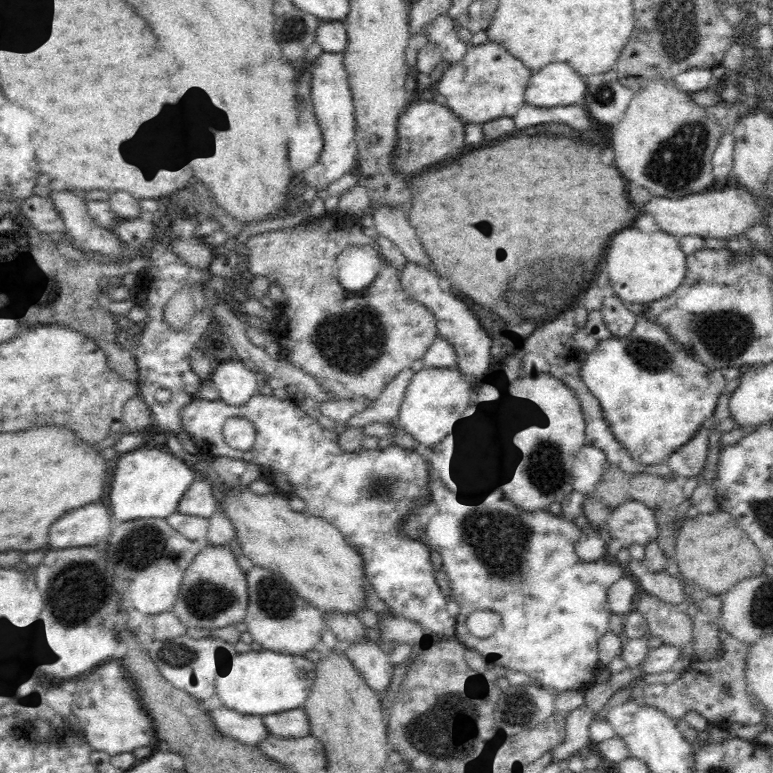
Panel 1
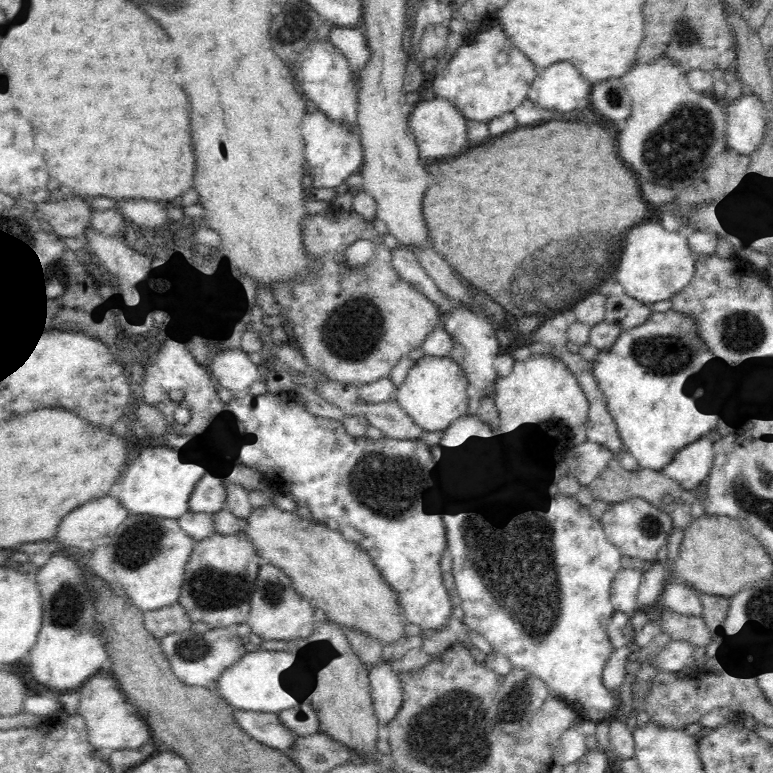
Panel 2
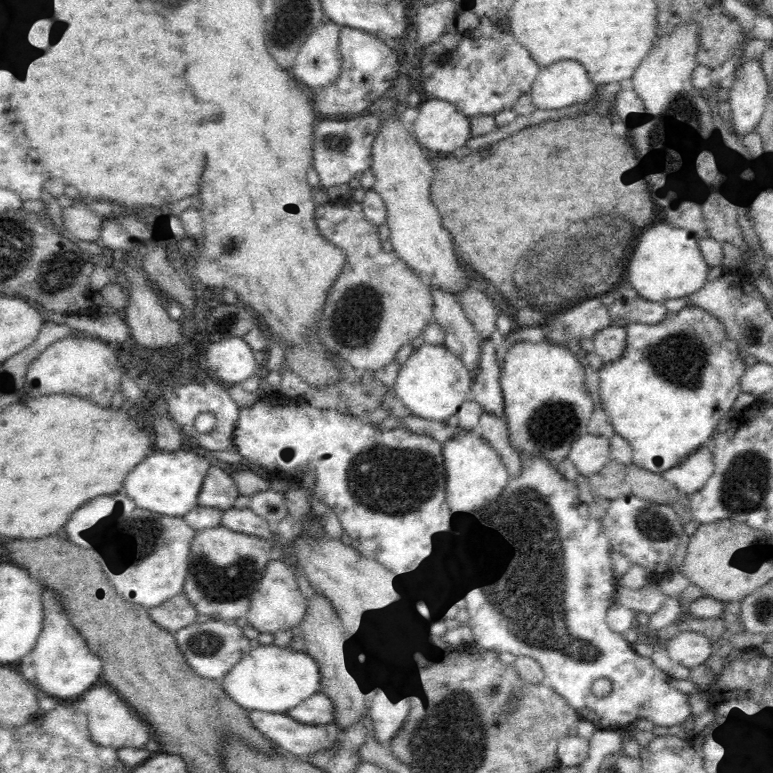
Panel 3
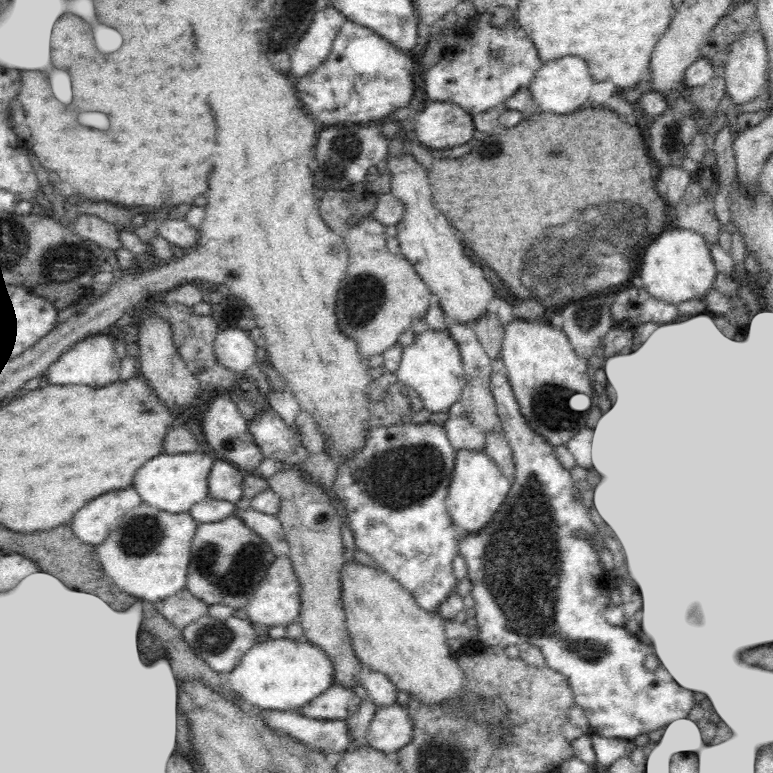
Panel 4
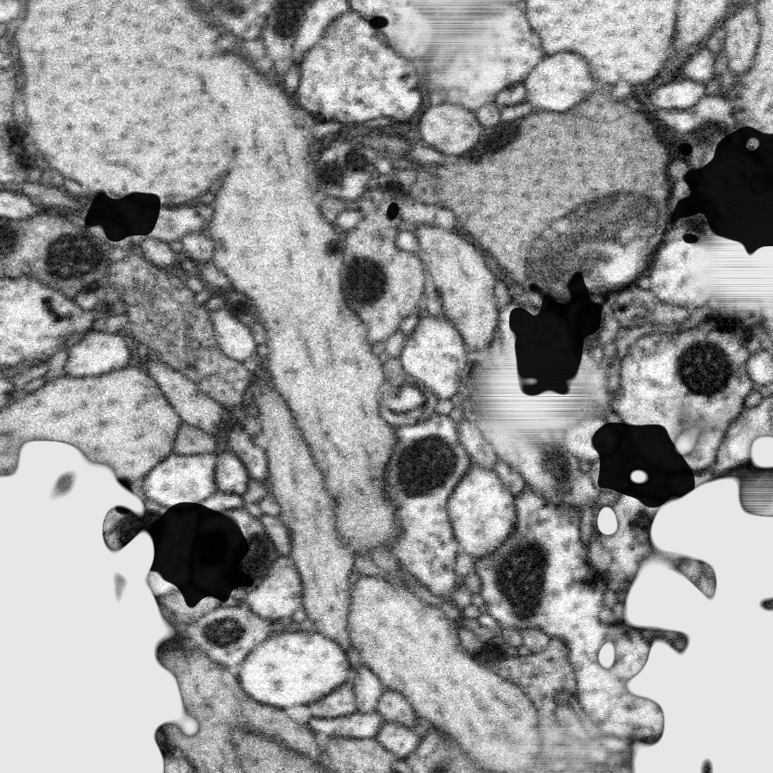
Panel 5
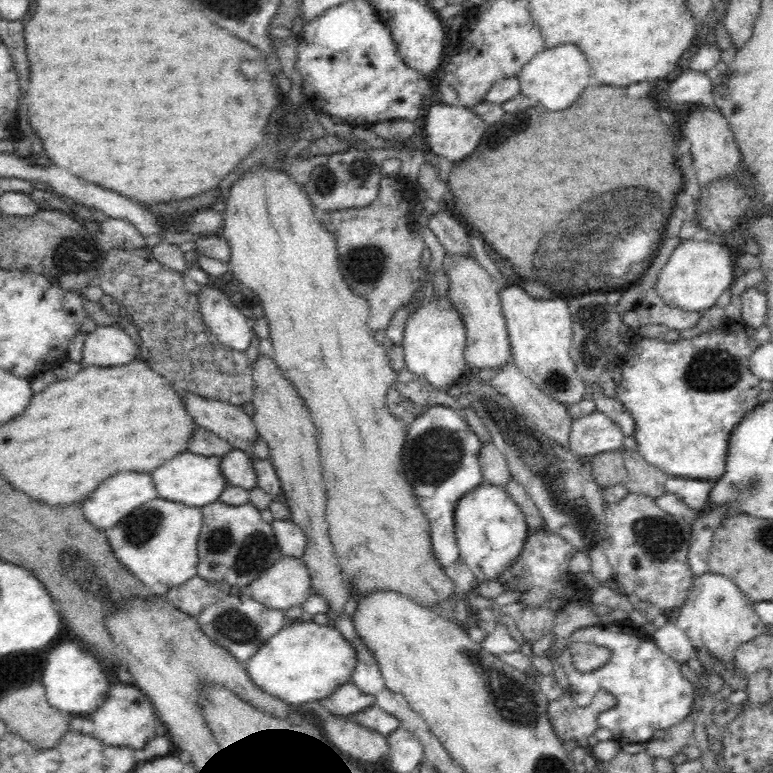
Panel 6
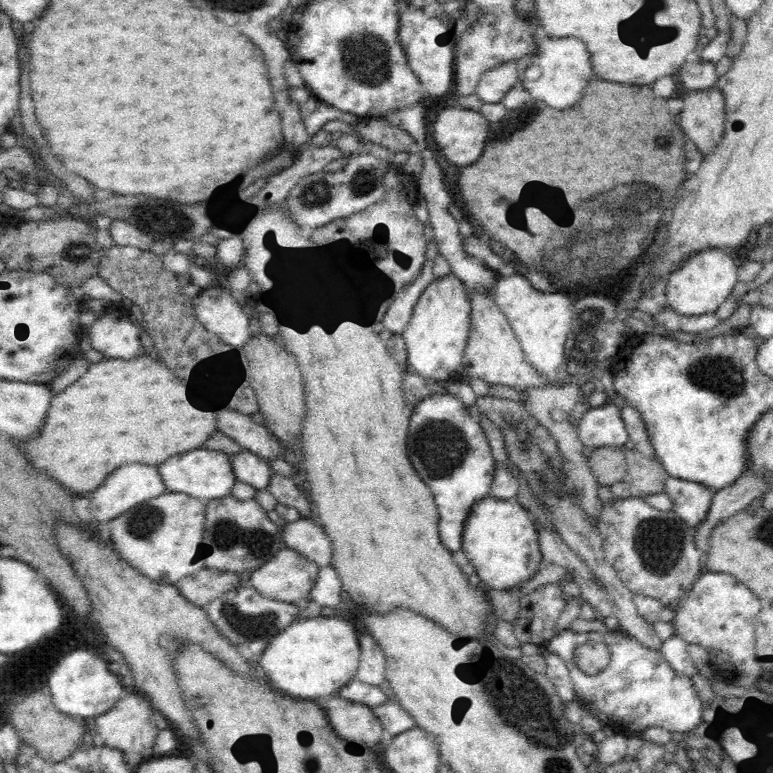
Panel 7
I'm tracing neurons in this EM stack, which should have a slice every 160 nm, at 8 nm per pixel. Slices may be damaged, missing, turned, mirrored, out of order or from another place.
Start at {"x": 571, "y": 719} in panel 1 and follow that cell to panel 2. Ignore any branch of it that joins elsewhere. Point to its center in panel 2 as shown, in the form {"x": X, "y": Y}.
{"x": 573, "y": 746}

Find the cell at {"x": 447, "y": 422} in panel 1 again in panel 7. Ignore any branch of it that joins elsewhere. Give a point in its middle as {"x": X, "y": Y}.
{"x": 436, "y": 338}

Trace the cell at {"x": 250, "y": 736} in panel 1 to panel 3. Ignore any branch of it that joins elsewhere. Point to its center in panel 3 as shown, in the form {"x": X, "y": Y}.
{"x": 292, "y": 737}

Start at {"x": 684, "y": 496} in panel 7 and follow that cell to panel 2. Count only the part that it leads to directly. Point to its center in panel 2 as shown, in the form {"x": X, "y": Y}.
{"x": 690, "y": 465}

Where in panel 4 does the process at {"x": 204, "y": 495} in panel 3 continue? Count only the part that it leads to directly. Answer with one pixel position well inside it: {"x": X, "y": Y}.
{"x": 225, "y": 483}

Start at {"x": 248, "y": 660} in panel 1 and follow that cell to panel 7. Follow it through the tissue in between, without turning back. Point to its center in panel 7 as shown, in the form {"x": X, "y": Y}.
{"x": 313, "y": 658}

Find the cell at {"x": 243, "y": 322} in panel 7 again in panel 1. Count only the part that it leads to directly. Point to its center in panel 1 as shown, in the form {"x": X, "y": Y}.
{"x": 237, "y": 385}

